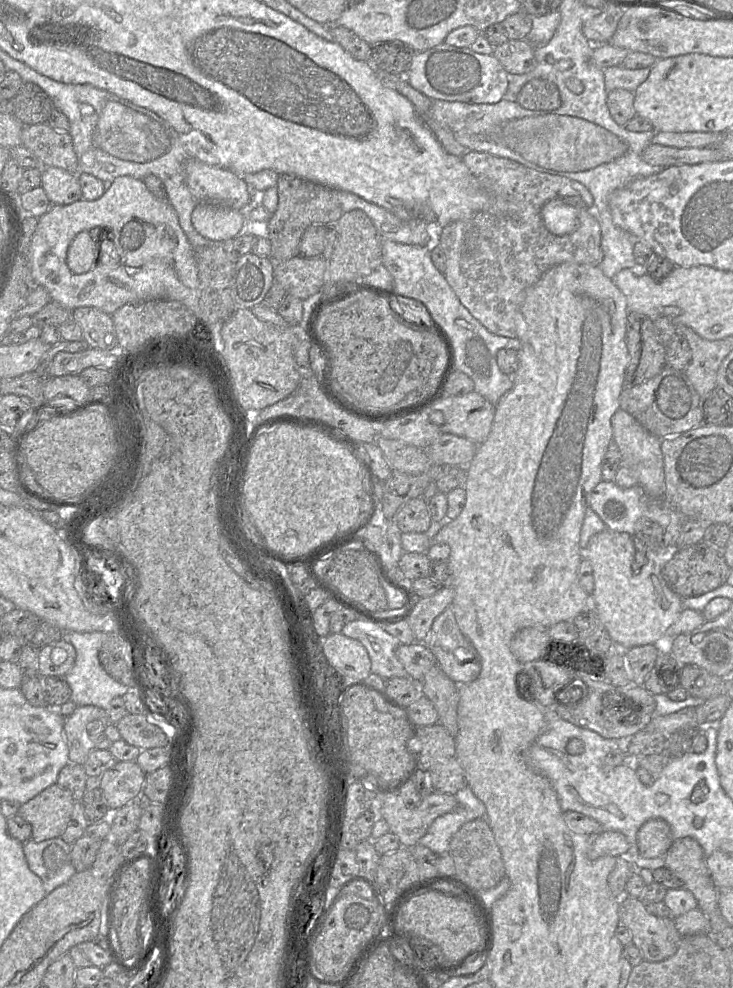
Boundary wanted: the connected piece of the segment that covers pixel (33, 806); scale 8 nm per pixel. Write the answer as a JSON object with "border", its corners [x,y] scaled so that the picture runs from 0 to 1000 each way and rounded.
{"border":[[[72,794],[29,814],[23,824],[42,835],[42,849],[57,852],[85,845],[94,833],[101,813],[91,799]]]}

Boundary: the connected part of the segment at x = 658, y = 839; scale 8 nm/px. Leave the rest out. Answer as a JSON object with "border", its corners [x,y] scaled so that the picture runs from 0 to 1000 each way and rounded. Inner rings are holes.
{"border":[[[900,828],[881,831],[869,843],[872,864],[879,868],[905,867],[918,851],[913,834]]]}

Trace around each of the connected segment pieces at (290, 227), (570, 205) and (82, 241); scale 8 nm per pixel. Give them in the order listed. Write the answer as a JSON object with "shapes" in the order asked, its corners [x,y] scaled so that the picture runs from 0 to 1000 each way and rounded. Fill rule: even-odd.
{"shapes":[[[[385,176],[378,185],[379,207],[366,223],[366,242],[370,246],[368,261],[383,265],[408,257],[415,234],[426,227],[458,226],[468,214],[460,201],[460,191],[450,190],[409,179]]],[[[759,200],[739,211],[738,219],[746,232],[757,238],[772,238],[789,227],[790,207],[784,203]]],[[[121,234],[106,236],[94,248],[91,255],[91,268],[102,277],[115,277],[124,273],[134,259],[134,247],[130,246]]]]}

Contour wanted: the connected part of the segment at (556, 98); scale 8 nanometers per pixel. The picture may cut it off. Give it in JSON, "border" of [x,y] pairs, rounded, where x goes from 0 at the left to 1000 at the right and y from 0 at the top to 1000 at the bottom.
{"border":[[[731,79],[711,89],[704,103],[722,111],[759,111],[765,107],[765,98],[759,85]]]}

